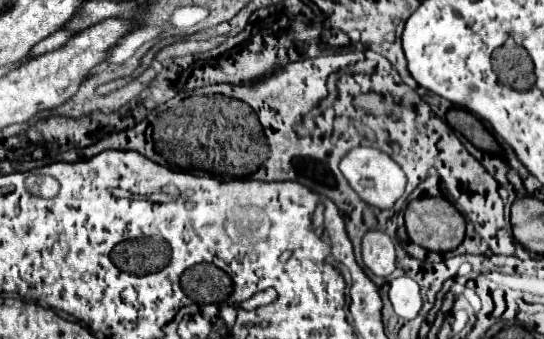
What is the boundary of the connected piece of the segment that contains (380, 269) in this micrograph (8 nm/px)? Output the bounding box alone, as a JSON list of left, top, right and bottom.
[361,231,396,276]

